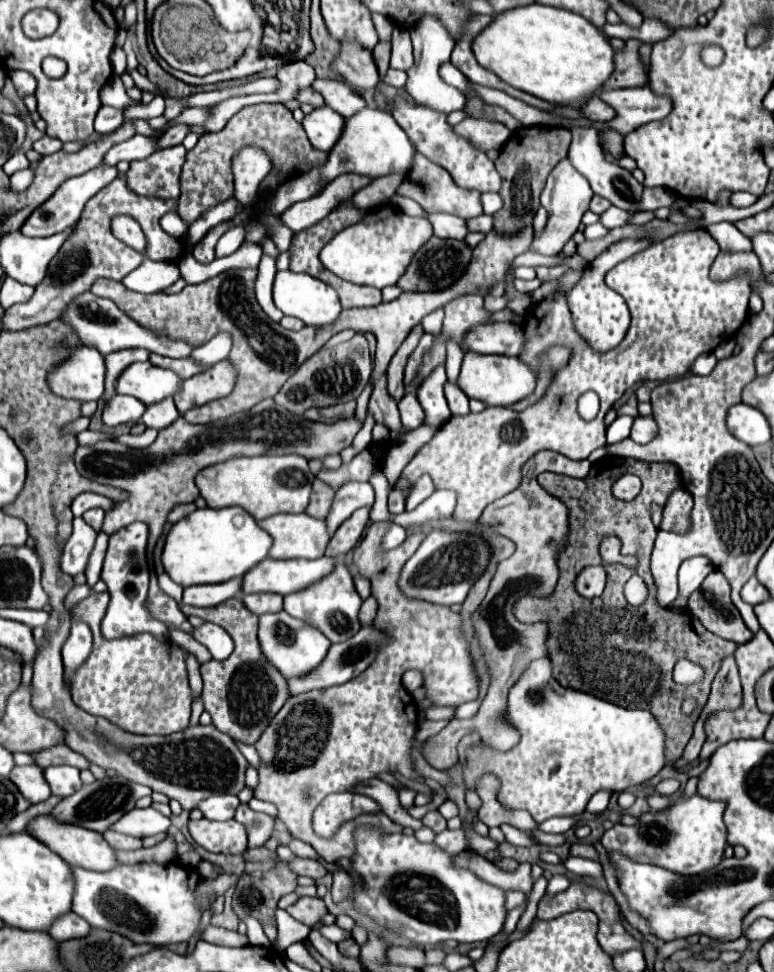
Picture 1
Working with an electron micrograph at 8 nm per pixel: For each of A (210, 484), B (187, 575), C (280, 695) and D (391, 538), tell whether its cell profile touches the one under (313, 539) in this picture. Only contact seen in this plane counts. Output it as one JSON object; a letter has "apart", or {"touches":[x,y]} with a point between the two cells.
{"A":{"touches":[280,513]},"B":{"touches":[267,533]},"C":"apart","D":"apart"}

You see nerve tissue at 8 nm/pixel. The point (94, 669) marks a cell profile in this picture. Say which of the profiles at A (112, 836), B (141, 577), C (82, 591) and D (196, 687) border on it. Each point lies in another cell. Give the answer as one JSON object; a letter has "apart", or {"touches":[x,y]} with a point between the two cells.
{"A":"apart","B":{"touches":[124,635]},"C":{"touches":[80,601]},"D":{"touches":[188,677]}}

